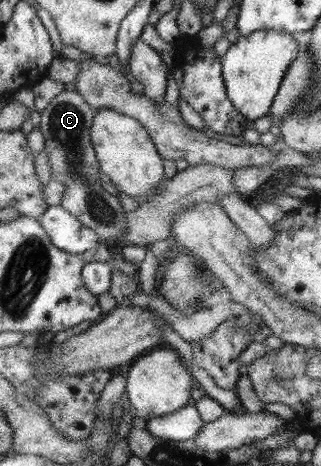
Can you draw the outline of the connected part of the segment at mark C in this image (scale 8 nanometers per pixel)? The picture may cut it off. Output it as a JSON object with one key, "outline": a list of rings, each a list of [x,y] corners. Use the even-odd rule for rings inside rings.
{"outline":[[[64,90],[41,112],[39,129],[45,140],[44,151],[47,151],[50,161],[51,178],[66,187],[60,205],[94,230],[102,242],[117,243],[125,230],[125,212],[119,200],[102,187],[98,176],[99,162],[90,141],[90,127],[95,114],[96,110],[80,93]]]}

